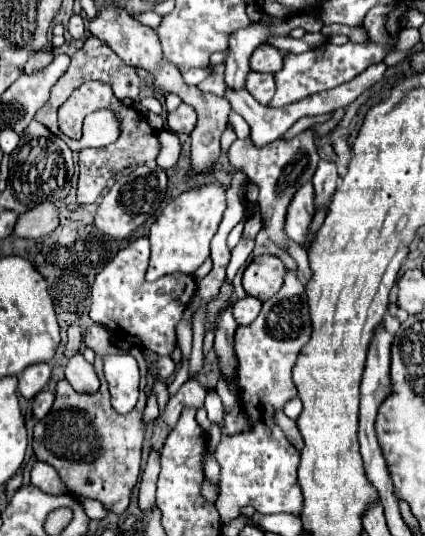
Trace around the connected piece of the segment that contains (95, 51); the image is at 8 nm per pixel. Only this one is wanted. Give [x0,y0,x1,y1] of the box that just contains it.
[34,37,140,135]

